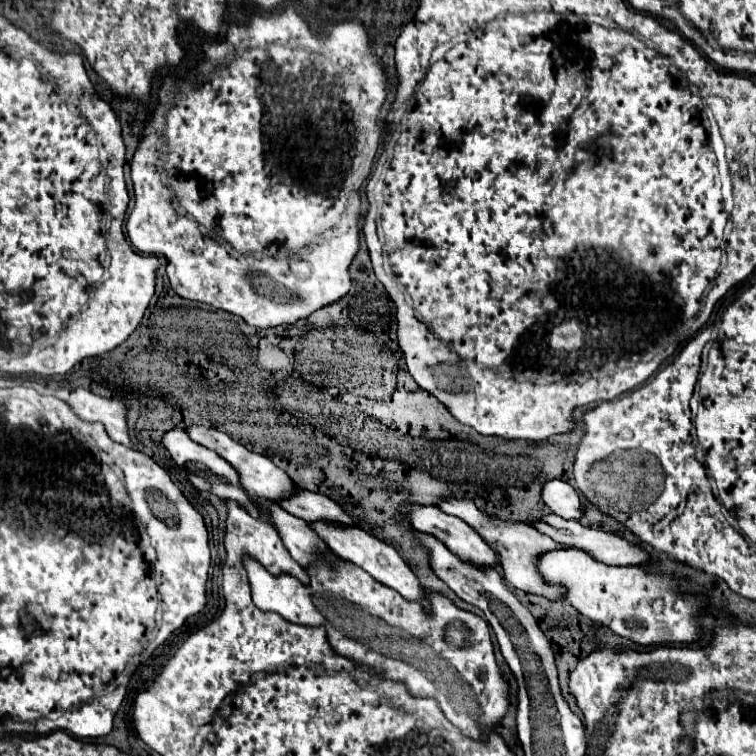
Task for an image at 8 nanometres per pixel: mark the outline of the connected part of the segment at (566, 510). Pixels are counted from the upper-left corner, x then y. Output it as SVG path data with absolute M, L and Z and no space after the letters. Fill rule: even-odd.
M552 479L542 485L542 501L552 509L552 513L564 519L580 519L582 505L576 489L566 481Z

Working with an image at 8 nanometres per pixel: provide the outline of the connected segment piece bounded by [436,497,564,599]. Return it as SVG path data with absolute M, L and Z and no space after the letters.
M444 497L436 503L444 513L450 513L462 521L466 521L496 553L498 557L498 567L502 569L502 577L528 593L536 593L536 595L544 595L548 599L562 599L562 589L560 587L550 587L542 581L542 577L536 571L536 557L542 551L550 551L550 549L564 549L558 547L558 543L554 543L550 537L534 531L534 527L520 523L520 521L508 521L508 519L500 519L496 515L488 515L486 511L478 509L476 503L472 499L456 499L456 497Z

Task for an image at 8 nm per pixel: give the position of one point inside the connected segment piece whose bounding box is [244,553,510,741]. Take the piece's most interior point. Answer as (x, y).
(366, 622)

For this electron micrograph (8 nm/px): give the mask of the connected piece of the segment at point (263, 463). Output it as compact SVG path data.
M188 425L184 431L188 433L188 437L190 437L192 441L196 441L196 443L200 443L200 445L204 445L204 447L216 451L222 459L226 459L226 461L238 471L240 483L242 483L242 487L250 493L252 499L262 497L262 499L276 501L276 499L286 497L286 495L292 493L294 481L286 475L286 471L282 471L280 467L276 467L268 457L258 455L258 453L246 449L244 445L236 443L236 441L234 441L232 437L228 437L226 433L222 433L222 431L218 431L218 429L212 429L212 427L204 427L204 425Z

